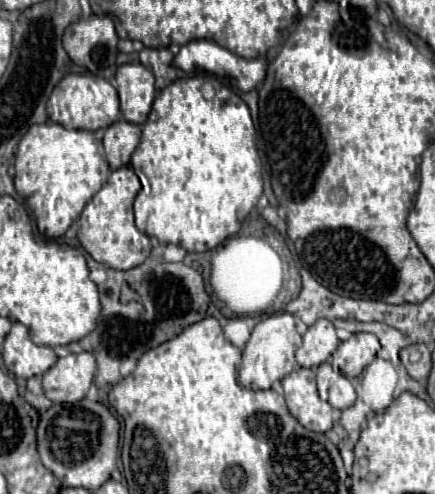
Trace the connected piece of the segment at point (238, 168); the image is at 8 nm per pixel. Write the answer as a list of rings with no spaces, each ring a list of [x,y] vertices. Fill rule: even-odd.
[[[211,75],[177,79],[157,95],[153,111],[143,125],[141,143],[131,157],[131,165],[142,185],[133,204],[135,225],[162,243],[152,248],[149,257],[161,257],[161,261],[167,263],[182,262],[189,252],[215,249],[227,237],[235,235],[259,197],[271,196],[271,204],[278,203],[270,179],[264,179],[262,173],[249,107],[239,95]],[[205,81],[215,87],[215,97],[209,101],[201,93]]]

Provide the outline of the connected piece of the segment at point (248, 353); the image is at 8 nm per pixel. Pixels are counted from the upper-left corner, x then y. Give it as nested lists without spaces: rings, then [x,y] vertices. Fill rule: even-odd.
[[[277,313],[261,319],[253,333],[251,339],[247,341],[243,349],[243,363],[239,369],[239,383],[245,385],[247,389],[275,391],[277,395],[283,395],[283,385],[281,379],[287,377],[295,369],[295,351],[301,347],[301,335],[295,329],[295,317],[289,313]]]

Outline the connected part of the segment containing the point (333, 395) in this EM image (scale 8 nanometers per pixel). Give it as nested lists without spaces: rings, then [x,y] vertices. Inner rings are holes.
[[[337,373],[337,377],[329,383],[329,405],[335,409],[347,409],[355,403],[355,387],[353,383],[343,377],[341,373]]]

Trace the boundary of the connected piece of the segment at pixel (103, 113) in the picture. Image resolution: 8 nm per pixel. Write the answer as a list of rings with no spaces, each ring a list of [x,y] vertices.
[[[65,75],[61,83],[57,85],[57,95],[59,95],[59,107],[61,107],[61,125],[67,129],[87,129],[87,131],[97,131],[97,129],[107,129],[111,123],[119,119],[119,97],[115,87],[95,75]]]

